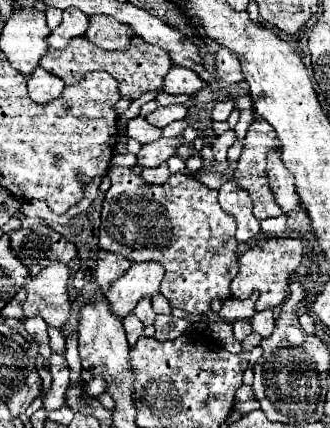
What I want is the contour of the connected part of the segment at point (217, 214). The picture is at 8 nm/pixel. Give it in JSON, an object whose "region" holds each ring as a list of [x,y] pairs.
{"region":[[[111,166],[109,170],[111,188],[105,192],[105,202],[101,210],[99,246],[107,252],[121,254],[131,262],[159,262],[165,266],[165,276],[161,280],[161,294],[169,298],[173,308],[183,308],[193,316],[203,316],[211,310],[213,300],[231,298],[231,280],[239,270],[237,262],[237,222],[227,214],[217,202],[217,190],[207,188],[189,174],[171,174],[161,186],[143,182],[127,166]]]}

